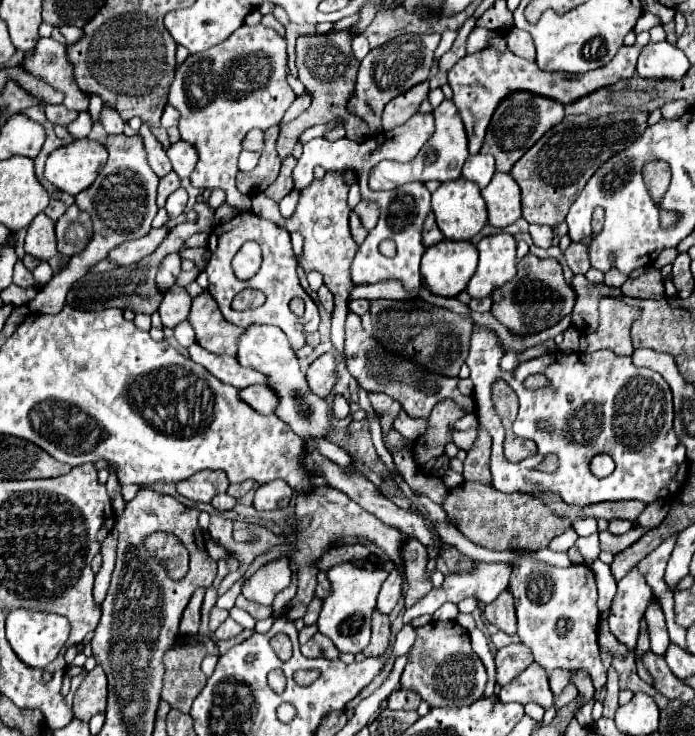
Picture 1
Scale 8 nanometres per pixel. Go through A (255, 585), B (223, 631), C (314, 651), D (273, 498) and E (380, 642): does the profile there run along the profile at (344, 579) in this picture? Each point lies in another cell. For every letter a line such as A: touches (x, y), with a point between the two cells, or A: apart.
A: apart
B: apart
C: touches (331, 640)
D: apart
E: touches (370, 630)

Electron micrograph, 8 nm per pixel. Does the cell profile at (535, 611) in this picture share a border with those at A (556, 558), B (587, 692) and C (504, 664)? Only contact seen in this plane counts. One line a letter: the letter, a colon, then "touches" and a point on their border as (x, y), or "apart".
A: touches (546, 562)
B: touches (588, 675)
C: touches (530, 649)

